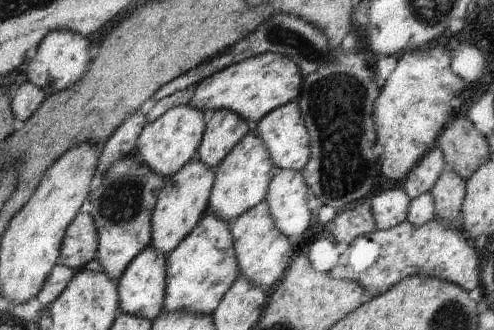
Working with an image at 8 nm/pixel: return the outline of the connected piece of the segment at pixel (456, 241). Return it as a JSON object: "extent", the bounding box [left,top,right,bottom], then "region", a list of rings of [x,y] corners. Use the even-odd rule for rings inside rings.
{"extent":[341,217,477,299],"region":[[[433,217],[429,223],[415,227],[411,222],[403,222],[388,230],[377,230],[366,236],[359,236],[346,250],[341,263],[349,264],[354,275],[345,277],[361,284],[371,299],[387,293],[409,276],[429,276],[455,284],[461,289],[477,287],[477,255],[471,247],[471,240],[465,239],[461,231],[441,227],[441,219]]]}

